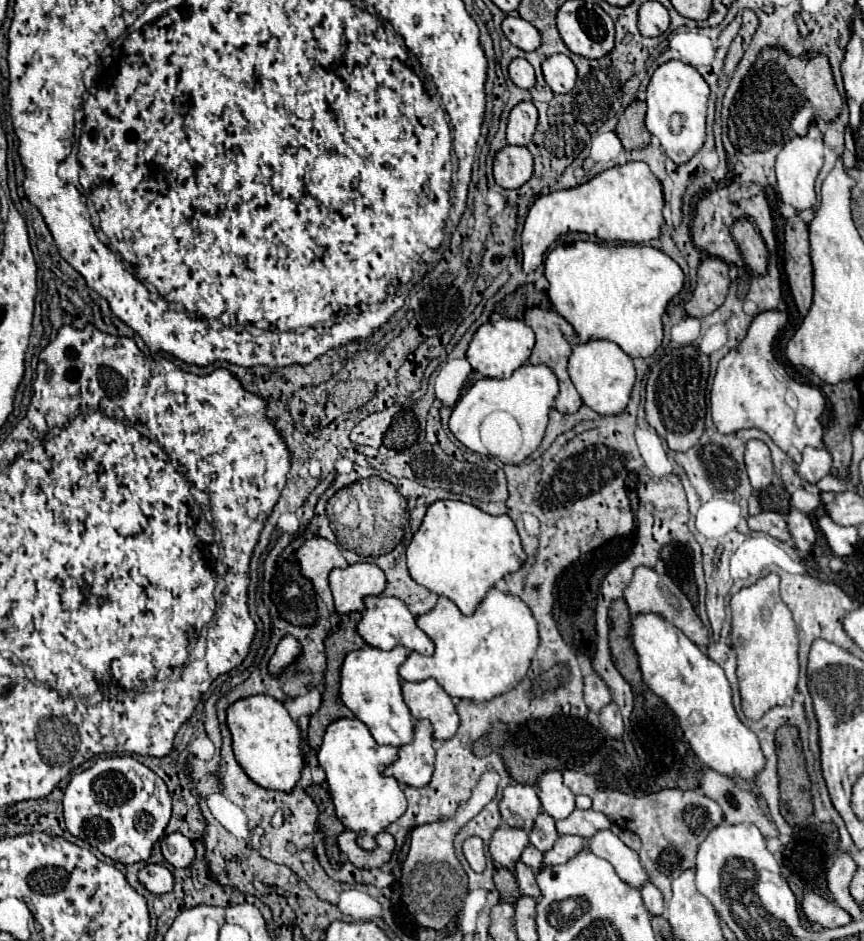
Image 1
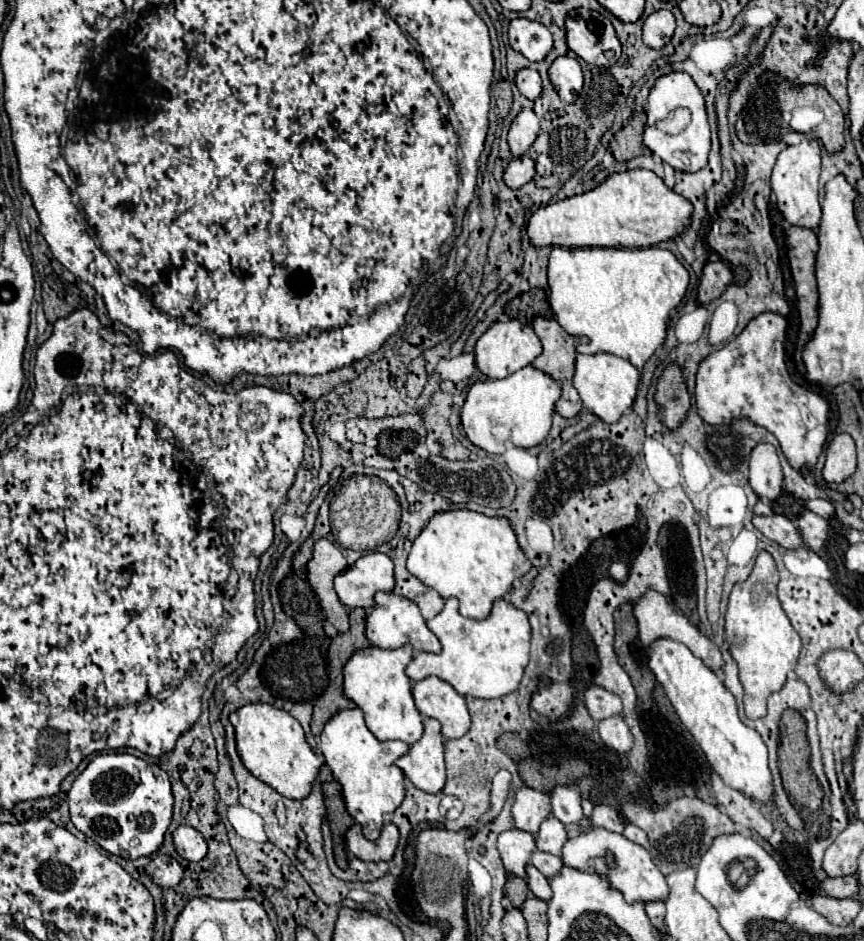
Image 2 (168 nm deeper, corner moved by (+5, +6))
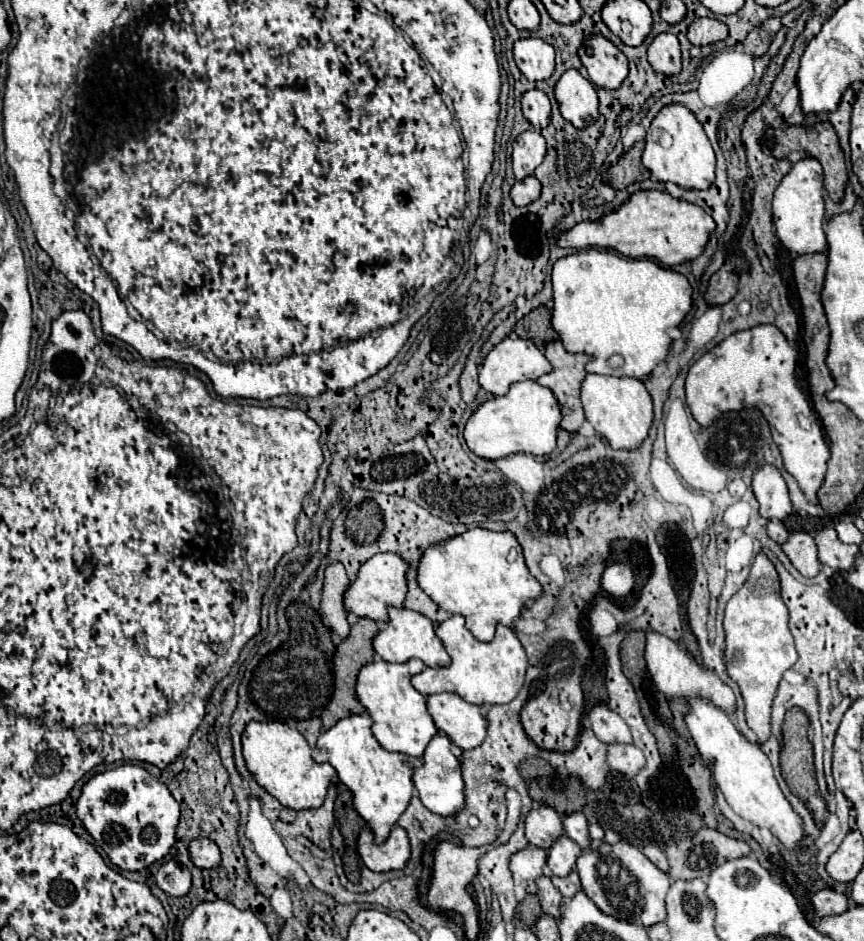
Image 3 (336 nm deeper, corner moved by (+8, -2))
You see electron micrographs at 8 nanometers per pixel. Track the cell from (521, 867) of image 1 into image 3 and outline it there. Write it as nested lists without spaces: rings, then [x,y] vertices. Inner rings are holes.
[[[540,876],[536,880],[538,884],[538,892],[540,892],[540,906],[542,906],[542,912],[544,914],[550,914],[554,918],[560,916],[560,910],[558,910],[558,904],[562,900],[562,894],[552,886],[550,878],[548,876]]]

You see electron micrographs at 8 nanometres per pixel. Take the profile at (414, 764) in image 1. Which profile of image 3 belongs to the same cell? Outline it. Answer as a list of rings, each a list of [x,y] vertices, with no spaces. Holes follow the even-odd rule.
[[[438,732],[430,744],[426,746],[426,752],[422,756],[422,766],[414,768],[414,774],[412,774],[412,782],[414,782],[414,788],[418,790],[418,798],[420,802],[440,814],[440,816],[450,816],[454,814],[456,810],[462,808],[462,788],[464,788],[464,782],[462,782],[462,772],[460,772],[460,762],[458,758],[450,752],[450,738],[442,732]]]

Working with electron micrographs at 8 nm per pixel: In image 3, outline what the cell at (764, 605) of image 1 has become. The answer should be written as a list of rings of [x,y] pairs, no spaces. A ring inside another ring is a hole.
[[[758,554],[746,584],[728,600],[724,612],[726,632],[726,668],[730,678],[740,686],[744,698],[744,714],[752,732],[760,742],[770,738],[770,706],[776,696],[782,674],[798,660],[794,638],[788,630],[788,608],[780,598],[780,582],[774,564]]]

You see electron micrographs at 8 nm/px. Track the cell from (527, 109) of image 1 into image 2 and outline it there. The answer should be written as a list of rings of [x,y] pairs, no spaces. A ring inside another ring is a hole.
[[[529,108],[521,110],[517,114],[517,118],[513,120],[513,124],[509,128],[509,136],[507,136],[513,158],[525,156],[527,150],[531,148],[531,144],[535,142],[535,138],[539,136],[539,132],[541,132],[541,122],[539,122],[537,114]]]

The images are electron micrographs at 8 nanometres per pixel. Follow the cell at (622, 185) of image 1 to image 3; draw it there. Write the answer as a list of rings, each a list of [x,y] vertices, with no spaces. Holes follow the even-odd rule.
[[[638,190],[614,212],[600,220],[584,220],[568,230],[554,234],[556,246],[560,248],[614,248],[626,258],[656,258],[666,266],[682,264],[694,260],[706,246],[710,232],[714,230],[714,220],[702,212],[696,204],[686,200],[676,200],[668,192],[660,190]]]

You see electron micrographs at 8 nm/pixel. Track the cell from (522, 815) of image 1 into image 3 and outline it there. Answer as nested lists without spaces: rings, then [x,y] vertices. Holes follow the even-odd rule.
[[[536,806],[524,818],[526,840],[532,846],[548,850],[562,832],[562,816],[550,806]]]

